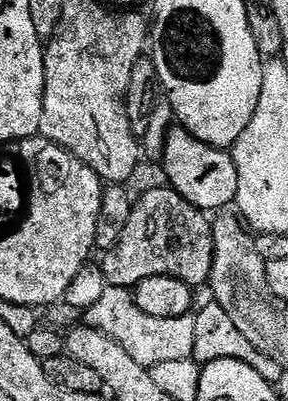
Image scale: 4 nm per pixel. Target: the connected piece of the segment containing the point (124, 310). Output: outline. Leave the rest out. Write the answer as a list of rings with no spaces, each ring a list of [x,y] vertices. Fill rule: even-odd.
[[[106,286],[103,293],[89,309],[83,319],[88,327],[95,328],[116,340],[133,360],[143,367],[190,359],[189,349],[194,334],[191,332],[192,316],[181,315],[178,319],[151,318],[141,313],[128,289]]]

